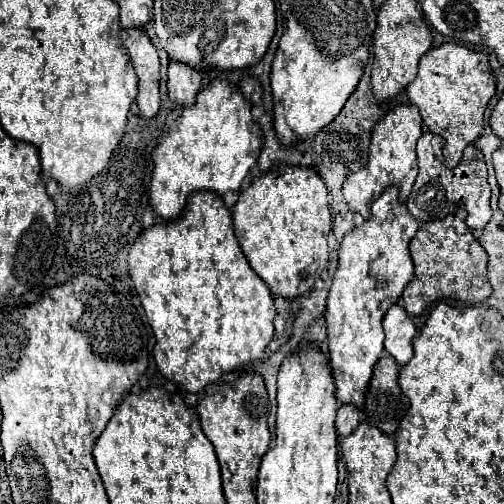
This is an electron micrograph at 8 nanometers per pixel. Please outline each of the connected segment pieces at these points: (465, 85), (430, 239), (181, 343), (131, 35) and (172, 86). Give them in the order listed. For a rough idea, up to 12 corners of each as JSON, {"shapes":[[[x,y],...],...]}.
{"shapes":[[[431,48],[407,86],[447,168],[481,138],[487,52]],[[463,208],[421,224],[409,248],[409,316],[439,298],[489,298],[487,252]],[[213,192],[129,250],[159,372],[187,392],[273,340]],[[145,30],[121,32],[139,76],[137,106],[159,112],[159,56]],[[171,60],[169,100],[193,106],[201,90],[201,74]]]}

